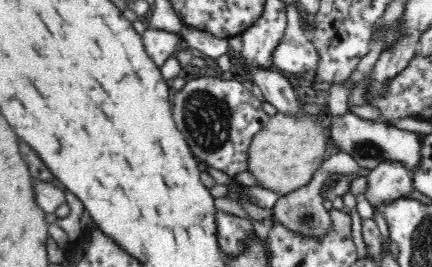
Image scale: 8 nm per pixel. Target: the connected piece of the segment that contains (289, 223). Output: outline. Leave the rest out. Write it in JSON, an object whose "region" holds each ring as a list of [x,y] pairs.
{"region":[[[338,152],[320,166],[320,169],[313,175],[312,181],[309,184],[288,195],[280,196],[279,200],[275,203],[276,205],[271,209],[264,209],[256,206],[254,203],[248,203],[249,200],[247,198],[244,198],[243,208],[251,221],[261,222],[271,220],[273,226],[276,226],[276,224],[284,226],[289,232],[298,234],[306,240],[308,238],[320,240],[320,238],[324,238],[332,230],[332,218],[329,211],[324,208],[325,201],[320,196],[323,183],[334,173],[351,175],[354,178],[358,176],[367,177],[370,172],[370,170],[361,168],[348,154]]]}

